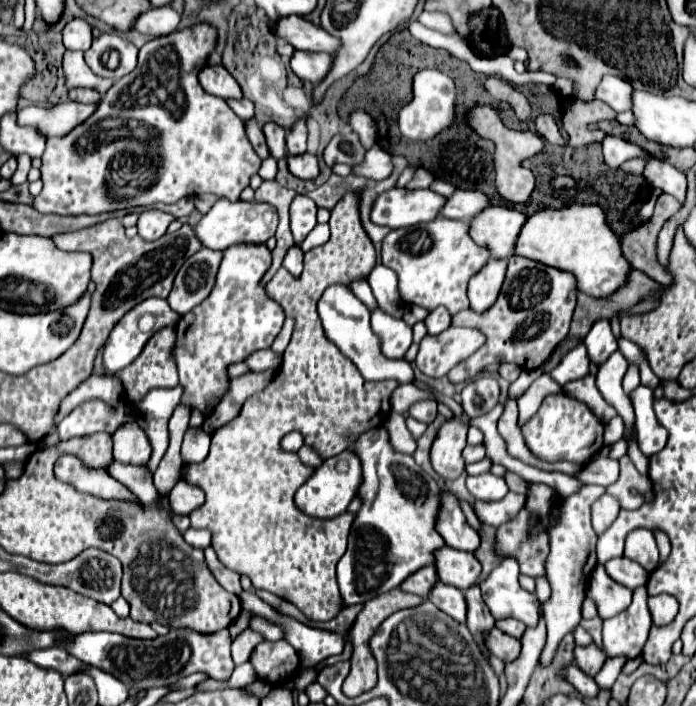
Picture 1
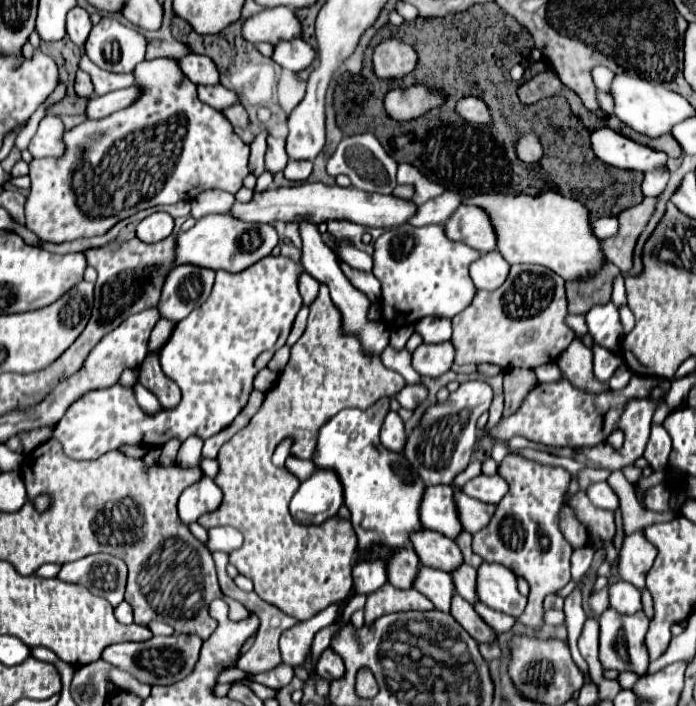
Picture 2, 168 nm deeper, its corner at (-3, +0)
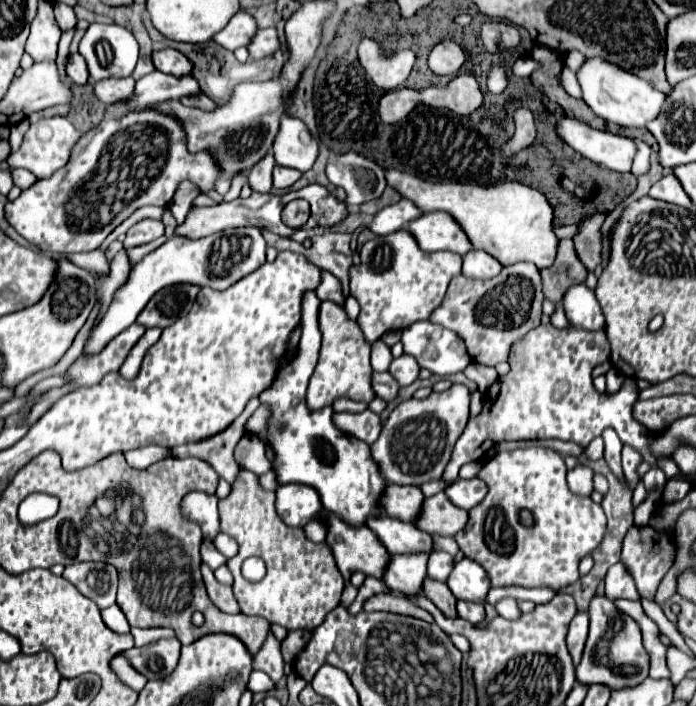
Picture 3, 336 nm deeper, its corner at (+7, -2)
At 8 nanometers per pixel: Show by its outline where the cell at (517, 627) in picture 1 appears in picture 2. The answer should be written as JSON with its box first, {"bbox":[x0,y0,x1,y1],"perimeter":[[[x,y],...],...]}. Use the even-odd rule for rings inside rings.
{"bbox":[475,603,515,633],"perimeter":[[[483,603],[475,605],[475,611],[477,611],[477,613],[481,615],[481,619],[483,619],[489,627],[493,627],[497,633],[507,633],[507,631],[511,631],[513,625],[515,625],[515,619],[513,619],[511,615],[505,615],[505,613],[499,613],[499,611],[495,611],[495,609],[489,609],[489,607],[483,605]]]}

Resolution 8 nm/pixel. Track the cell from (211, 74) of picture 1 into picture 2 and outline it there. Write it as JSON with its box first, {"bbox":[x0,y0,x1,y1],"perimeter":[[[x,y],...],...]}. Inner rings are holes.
{"bbox":[179,53,219,85],"perimeter":[[[191,53],[183,59],[179,59],[179,67],[195,85],[217,85],[219,83],[217,65],[205,55]]]}

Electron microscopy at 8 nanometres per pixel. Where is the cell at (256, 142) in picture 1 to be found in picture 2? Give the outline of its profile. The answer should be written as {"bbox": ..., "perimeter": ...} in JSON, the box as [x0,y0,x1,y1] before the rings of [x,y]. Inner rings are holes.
{"bbox":[223,105,255,143],"perimeter":[[[233,105],[233,107],[225,109],[223,115],[231,121],[231,125],[235,127],[235,133],[239,133],[239,137],[241,137],[245,143],[253,143],[255,133],[253,133],[251,127],[249,127],[249,115],[247,115],[247,111],[243,109],[243,105]]]}

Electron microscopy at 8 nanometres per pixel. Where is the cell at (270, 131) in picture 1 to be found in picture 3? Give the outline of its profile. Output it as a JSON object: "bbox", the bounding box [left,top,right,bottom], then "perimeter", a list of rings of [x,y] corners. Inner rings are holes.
{"bbox":[249,153,277,193],"perimeter":[[[269,153],[267,157],[263,157],[263,159],[251,169],[251,173],[249,173],[249,185],[251,185],[253,191],[257,191],[257,193],[269,193],[269,191],[273,189],[273,185],[271,185],[271,171],[273,171],[275,165],[277,165],[277,163],[275,163],[273,155]]]}

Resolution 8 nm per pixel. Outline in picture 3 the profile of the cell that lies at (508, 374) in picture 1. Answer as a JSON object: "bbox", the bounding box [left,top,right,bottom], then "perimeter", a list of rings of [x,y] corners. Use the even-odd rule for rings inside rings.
{"bbox":[401,321,471,375],"perimeter":[[[419,321],[403,329],[401,343],[403,351],[433,375],[459,373],[471,363],[459,335],[431,321]]]}

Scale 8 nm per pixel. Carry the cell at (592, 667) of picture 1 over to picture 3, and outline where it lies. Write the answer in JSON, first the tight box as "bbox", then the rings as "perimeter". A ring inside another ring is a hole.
{"bbox":[567,611,589,665],"perimeter":[[[579,611],[579,613],[573,617],[573,621],[569,623],[567,649],[569,649],[575,665],[581,661],[581,653],[583,653],[585,639],[587,639],[587,627],[589,627],[589,615],[587,615],[585,611]]]}

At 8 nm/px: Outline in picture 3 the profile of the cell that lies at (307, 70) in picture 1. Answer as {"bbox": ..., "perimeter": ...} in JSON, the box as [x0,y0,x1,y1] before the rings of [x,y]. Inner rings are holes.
{"bbox":[247,27,279,59],"perimeter":[[[267,27],[267,29],[259,29],[255,33],[255,37],[251,39],[251,43],[247,45],[249,55],[253,59],[263,59],[267,55],[275,55],[275,51],[279,49],[279,37],[277,37],[277,29],[275,27]]]}

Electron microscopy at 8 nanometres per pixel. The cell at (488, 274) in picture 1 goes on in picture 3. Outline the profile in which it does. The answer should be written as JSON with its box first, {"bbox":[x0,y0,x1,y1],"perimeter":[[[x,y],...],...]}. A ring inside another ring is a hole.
{"bbox":[463,249,501,279],"perimeter":[[[471,249],[463,255],[463,275],[471,279],[491,279],[501,271],[501,263],[485,251]]]}

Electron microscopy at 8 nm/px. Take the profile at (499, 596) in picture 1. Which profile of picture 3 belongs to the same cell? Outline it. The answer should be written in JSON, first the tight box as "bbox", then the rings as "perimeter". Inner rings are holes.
{"bbox":[447,559,489,603],"perimeter":[[[461,559],[455,563],[447,585],[457,599],[481,603],[489,591],[489,577],[479,563],[471,559]]]}

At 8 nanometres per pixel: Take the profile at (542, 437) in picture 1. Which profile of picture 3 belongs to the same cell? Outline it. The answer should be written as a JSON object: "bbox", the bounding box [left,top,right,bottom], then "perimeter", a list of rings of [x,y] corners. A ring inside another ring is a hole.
{"bbox":[441,323,667,491],"perimeter":[[[551,323],[549,325],[539,325],[533,331],[529,331],[529,335],[525,335],[525,339],[519,339],[517,343],[513,343],[513,355],[509,355],[509,373],[497,377],[497,381],[487,389],[485,401],[483,401],[483,409],[477,417],[471,417],[465,431],[461,433],[461,437],[455,443],[451,461],[445,467],[445,475],[441,479],[445,479],[445,483],[453,483],[457,479],[457,473],[461,469],[461,465],[469,463],[469,461],[479,461],[485,451],[489,451],[491,447],[495,447],[499,441],[513,441],[513,439],[563,439],[563,441],[573,441],[577,445],[581,445],[583,449],[603,433],[603,429],[613,427],[617,431],[617,435],[621,437],[621,441],[625,445],[631,445],[633,449],[637,449],[643,459],[647,463],[651,463],[651,471],[643,475],[643,485],[647,491],[661,491],[667,483],[667,477],[663,475],[661,469],[655,467],[655,457],[649,453],[649,445],[653,441],[651,433],[639,425],[633,419],[633,403],[639,397],[637,391],[636,379],[626,377],[621,389],[607,397],[603,393],[597,393],[591,381],[591,371],[593,367],[597,367],[599,363],[609,359],[609,341],[605,337],[605,331],[585,331],[573,325],[567,325],[565,329],[557,329]]]}

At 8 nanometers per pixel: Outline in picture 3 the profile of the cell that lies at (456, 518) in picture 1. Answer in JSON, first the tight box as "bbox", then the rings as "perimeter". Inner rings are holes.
{"bbox":[381,485,423,523],"perimeter":[[[387,485],[385,495],[381,495],[381,509],[395,519],[413,523],[419,517],[423,503],[423,493],[419,487],[405,485]]]}

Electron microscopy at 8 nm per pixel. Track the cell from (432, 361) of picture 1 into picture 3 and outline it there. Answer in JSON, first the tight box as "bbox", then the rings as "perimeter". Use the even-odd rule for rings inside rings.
{"bbox":[387,355,419,387],"perimeter":[[[401,355],[401,357],[397,357],[397,359],[391,361],[391,365],[389,365],[387,371],[393,375],[393,379],[397,379],[397,383],[401,387],[407,387],[407,385],[411,385],[417,379],[419,365],[417,365],[417,361],[413,357]]]}

